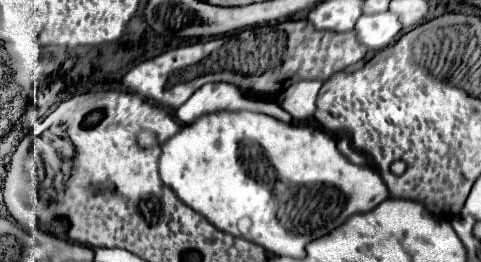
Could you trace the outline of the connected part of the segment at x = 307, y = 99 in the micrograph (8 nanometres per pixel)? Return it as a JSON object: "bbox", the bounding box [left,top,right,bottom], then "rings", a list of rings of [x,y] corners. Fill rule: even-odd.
{"bbox":[276,81,320,123],"rings":[[[300,81],[286,91],[282,91],[276,103],[292,115],[296,123],[310,121],[316,111],[316,95],[320,89],[320,81]]]}

